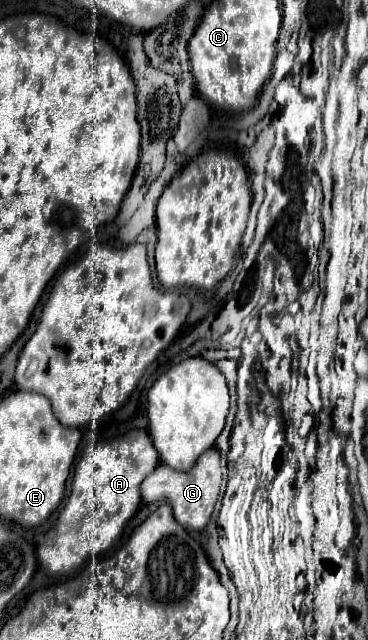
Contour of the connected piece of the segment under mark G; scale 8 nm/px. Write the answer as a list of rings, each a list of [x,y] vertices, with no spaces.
[[[210,448],[198,458],[196,466],[192,470],[188,470],[188,472],[178,472],[178,470],[172,470],[170,466],[158,464],[156,470],[140,484],[140,494],[142,494],[144,504],[154,504],[158,500],[166,500],[172,506],[176,520],[186,530],[200,532],[200,530],[206,528],[206,524],[208,524],[208,520],[212,516],[214,504],[218,500],[220,482],[222,482],[220,452],[216,448]]]

